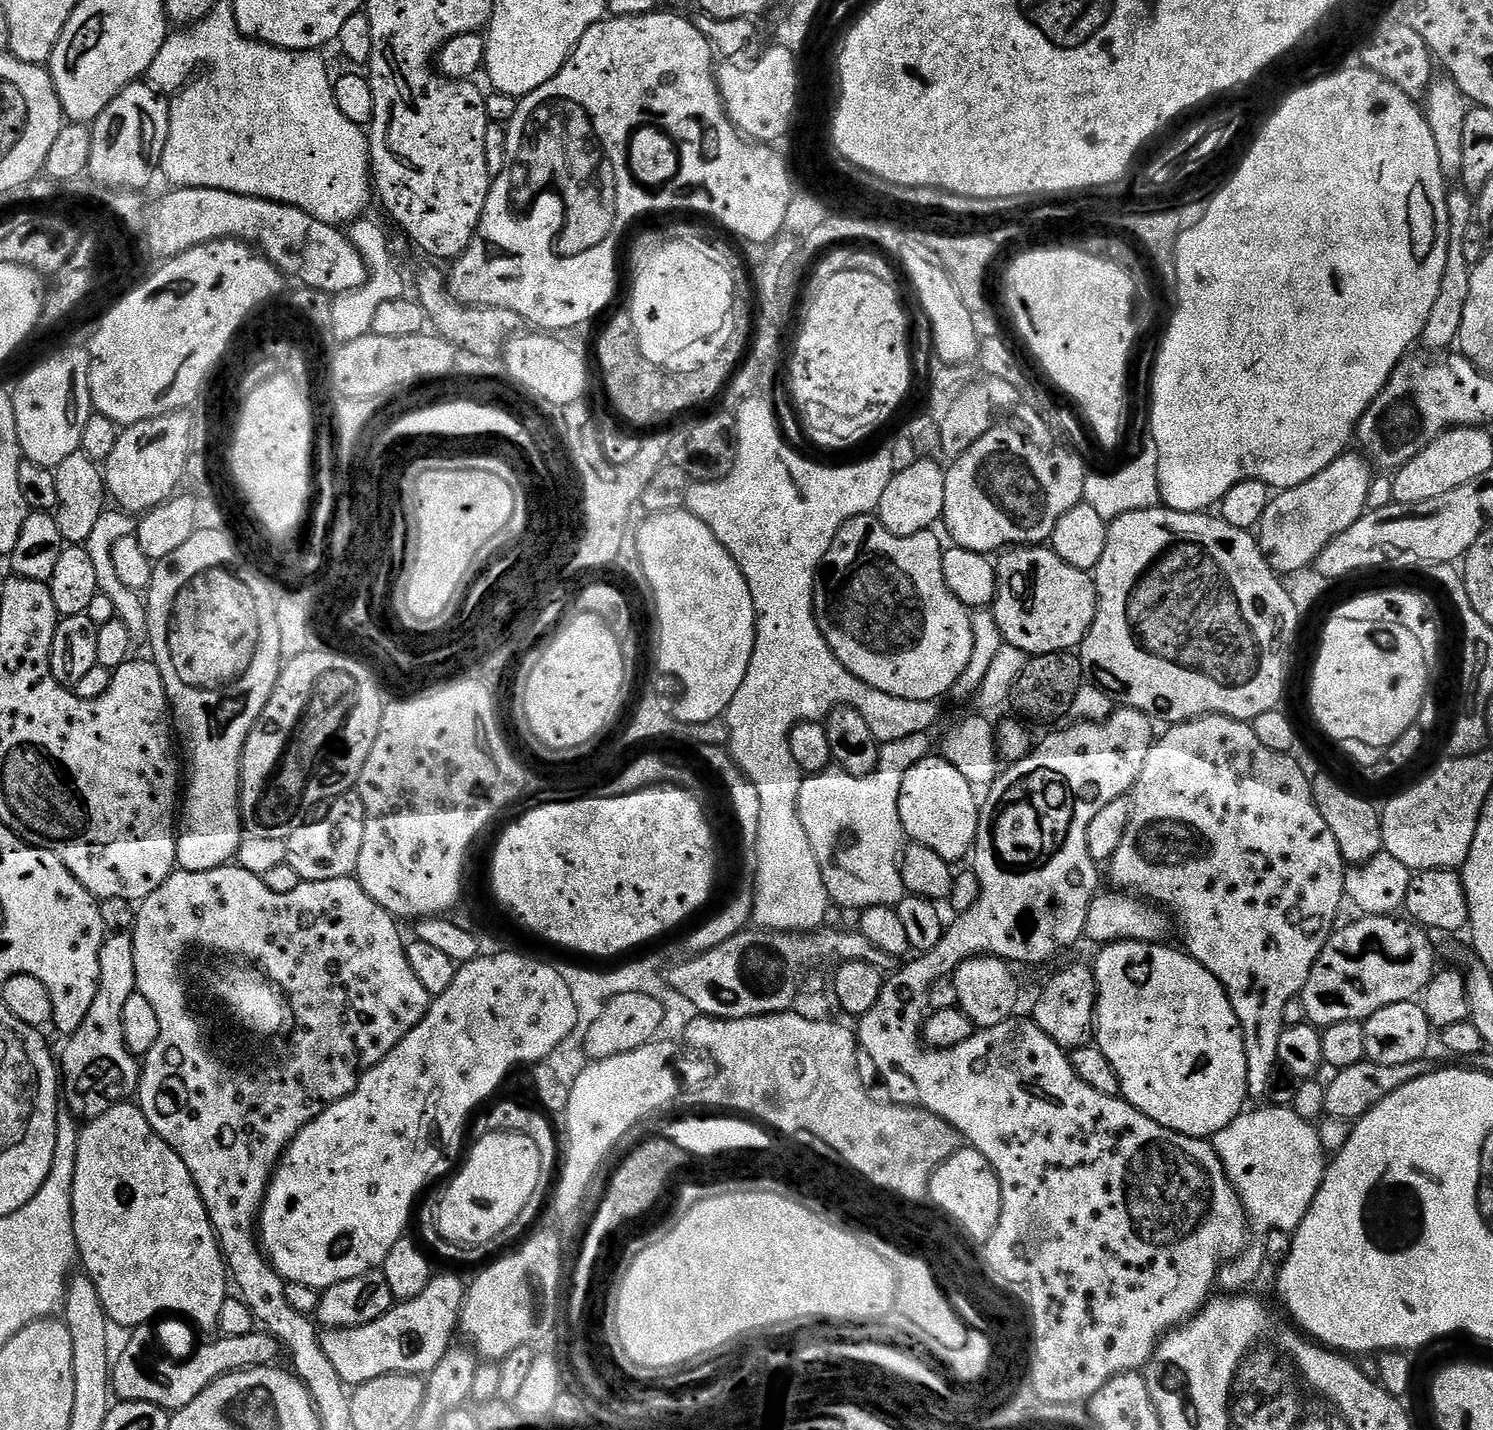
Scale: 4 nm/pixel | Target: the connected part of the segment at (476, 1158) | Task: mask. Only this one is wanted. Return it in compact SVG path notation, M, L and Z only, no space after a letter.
M492 1130L484 1135L488 1136L482 1137L473 1146L468 1161L466 1156L451 1177L452 1185L445 1190L440 1205L434 1208L436 1229L442 1234L442 1238L458 1246L489 1244L494 1238L498 1238L498 1234L502 1234L502 1230L506 1230L506 1226L510 1226L510 1222L514 1222L514 1218L522 1214L522 1206L530 1202L530 1194L534 1194L534 1190L540 1185L538 1174L542 1170L542 1158L538 1154L538 1146L534 1146L531 1138L511 1130Z

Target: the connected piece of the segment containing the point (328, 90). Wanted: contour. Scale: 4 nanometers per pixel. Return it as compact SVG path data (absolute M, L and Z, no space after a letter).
M217 2L197 24L176 30L169 35L168 40L158 50L158 58L146 73L147 79L153 88L161 93L168 101L170 126L168 127L168 141L160 159L162 176L169 180L169 185L177 188L217 188L233 192L239 196L257 196L263 200L273 200L279 204L289 204L314 218L318 222L348 226L361 219L368 208L368 199L374 196L374 181L370 175L370 153L368 151L368 138L361 125L350 122L342 110L338 110L338 102L334 98L333 77L328 77L328 64L320 57L319 51L295 52L285 48L275 48L264 44L260 40L252 40L243 36L238 30L236 15L231 3Z

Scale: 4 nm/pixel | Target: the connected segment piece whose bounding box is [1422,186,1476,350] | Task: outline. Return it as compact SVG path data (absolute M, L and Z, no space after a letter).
M1456 186L1448 194L1448 217L1450 218L1450 250L1446 254L1446 274L1442 274L1442 287L1438 290L1438 299L1426 318L1422 344L1428 350L1448 350L1457 343L1462 330L1462 314L1466 311L1466 302L1470 298L1470 278L1473 265L1466 262L1466 230L1474 222L1476 202L1473 193L1463 186Z

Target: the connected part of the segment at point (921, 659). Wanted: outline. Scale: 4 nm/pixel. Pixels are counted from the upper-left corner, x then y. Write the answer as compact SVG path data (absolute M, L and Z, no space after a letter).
M875 515L856 516L853 520L848 520L838 530L830 550L826 554L823 564L820 566L818 579L816 581L816 593L814 602L816 603L816 621L838 662L854 674L866 686L874 690L882 690L882 694L894 694L894 698L910 698L914 702L926 702L927 700L939 701L940 696L944 696L949 691L955 689L958 678L962 678L962 670L970 666L970 654L974 654L974 630L972 629L972 612L950 594L950 586L946 586L946 577L942 575L942 558L944 548L940 540L935 536L935 531L919 532L913 536L895 536L882 526L882 522Z

